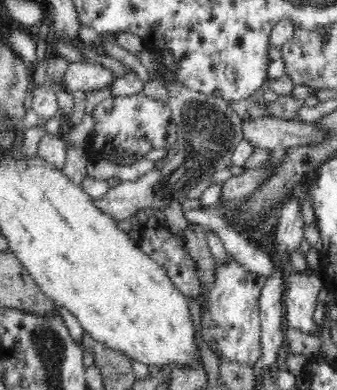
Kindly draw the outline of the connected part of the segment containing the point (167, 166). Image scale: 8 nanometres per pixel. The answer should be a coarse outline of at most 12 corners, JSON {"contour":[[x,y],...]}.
{"contour":[[165,79],[171,155],[95,206],[116,222],[165,209],[232,165],[243,119]]}

